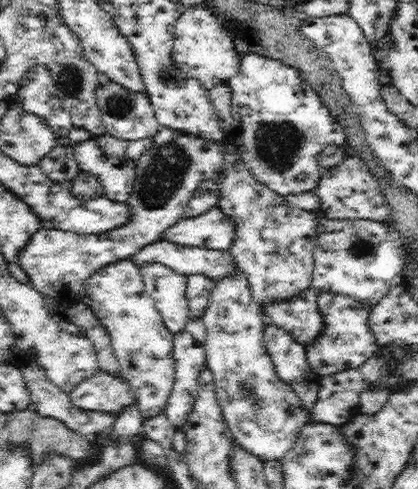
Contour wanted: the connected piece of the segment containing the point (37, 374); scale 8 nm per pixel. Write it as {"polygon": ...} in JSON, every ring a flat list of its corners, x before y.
{"polygon":[[37,361,31,362,28,365,20,365,26,387,30,398,34,401,34,408,43,417,53,418,60,421,67,429,73,430,78,434,85,437,95,437,105,433,105,431,112,426,116,420,116,415,108,413,97,413,96,411,84,410,77,407,70,398,69,393,64,392,61,388,58,388,46,372,46,369,41,366]]}

